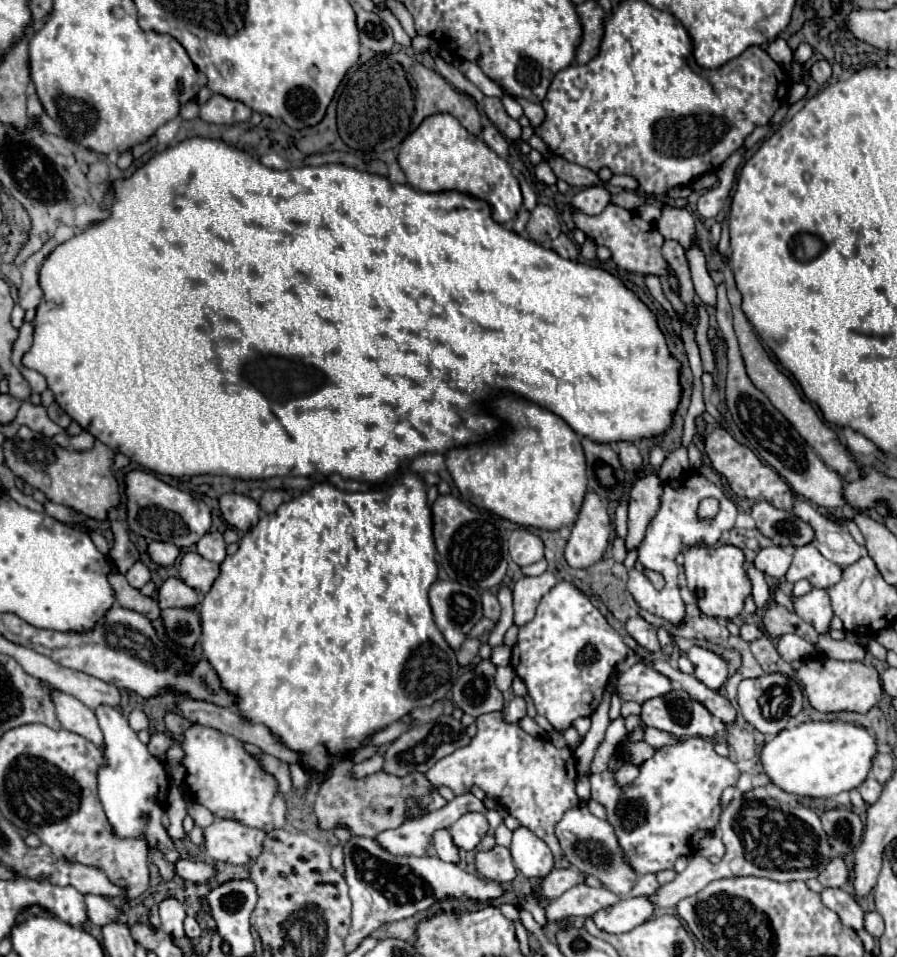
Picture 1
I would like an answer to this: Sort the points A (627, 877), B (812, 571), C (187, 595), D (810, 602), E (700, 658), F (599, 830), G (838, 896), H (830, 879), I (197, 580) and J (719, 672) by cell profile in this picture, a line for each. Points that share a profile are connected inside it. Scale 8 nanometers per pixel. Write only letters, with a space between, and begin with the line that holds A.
A F
B
C
D
E J
G
H
I

